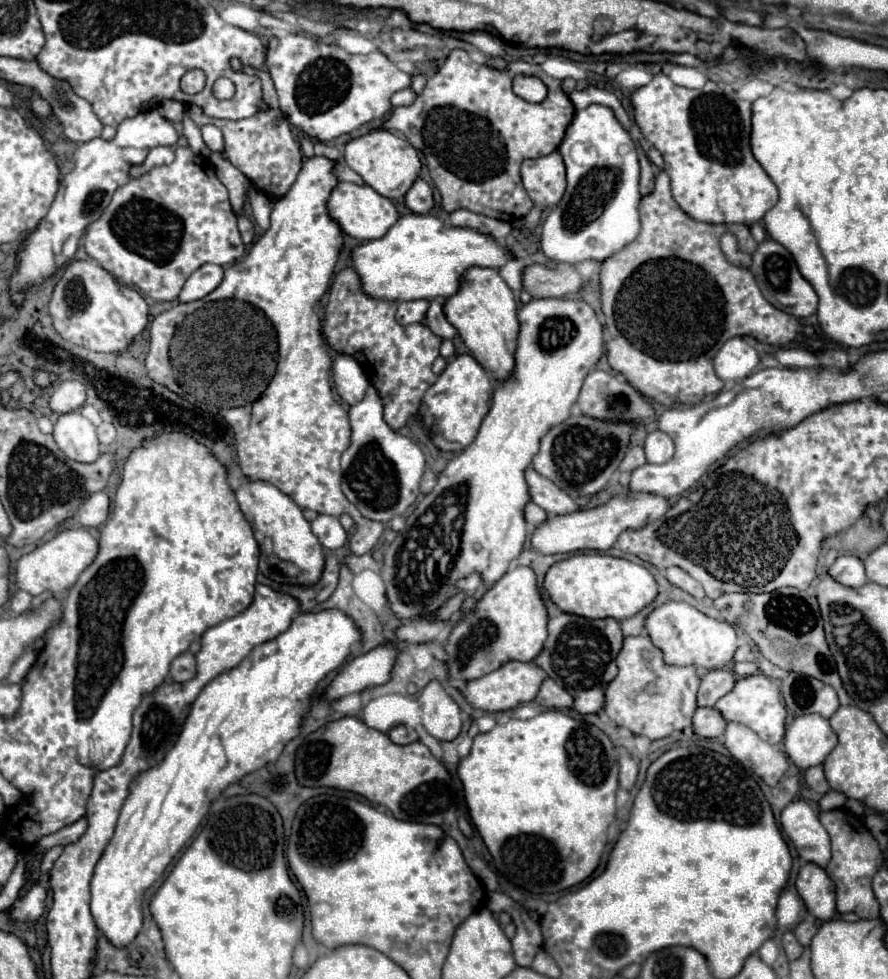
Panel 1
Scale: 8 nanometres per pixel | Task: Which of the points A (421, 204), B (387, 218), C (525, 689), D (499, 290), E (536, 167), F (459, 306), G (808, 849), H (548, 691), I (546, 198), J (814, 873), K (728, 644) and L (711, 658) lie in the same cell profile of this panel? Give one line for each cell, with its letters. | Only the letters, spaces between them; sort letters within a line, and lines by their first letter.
A
B
C
D F
E I
G
H
J
K L

